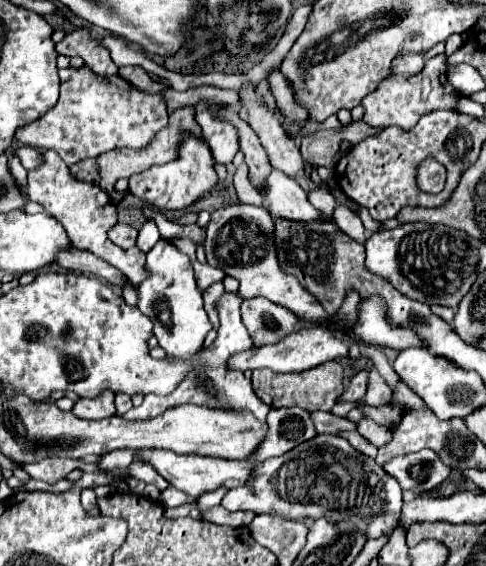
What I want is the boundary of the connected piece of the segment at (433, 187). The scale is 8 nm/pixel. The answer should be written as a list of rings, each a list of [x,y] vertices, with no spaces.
[[[426,159],[420,167],[418,167],[418,187],[426,193],[438,193],[444,189],[446,183],[446,169],[444,165],[436,163],[434,159]]]

